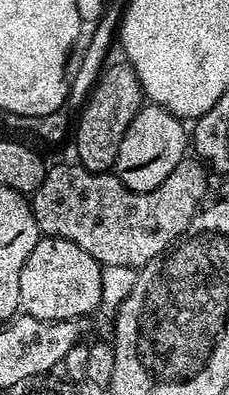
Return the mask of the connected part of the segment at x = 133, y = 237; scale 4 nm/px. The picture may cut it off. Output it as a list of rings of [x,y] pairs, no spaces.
[[[188,156],[176,165],[174,172],[170,172],[170,176],[166,176],[166,180],[158,188],[138,192],[122,185],[112,172],[99,174],[79,164],[56,166],[45,173],[42,184],[31,195],[30,201],[32,211],[36,214],[36,222],[45,235],[70,239],[78,244],[78,248],[90,252],[90,256],[94,256],[104,266],[143,268],[187,235],[192,219],[202,210],[200,201],[208,190],[207,173],[209,171],[195,157]]]

